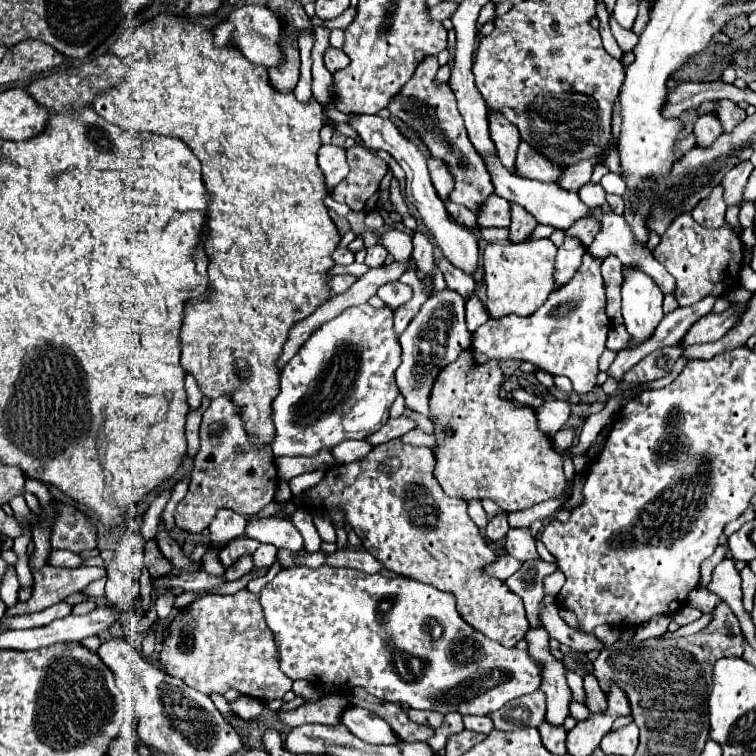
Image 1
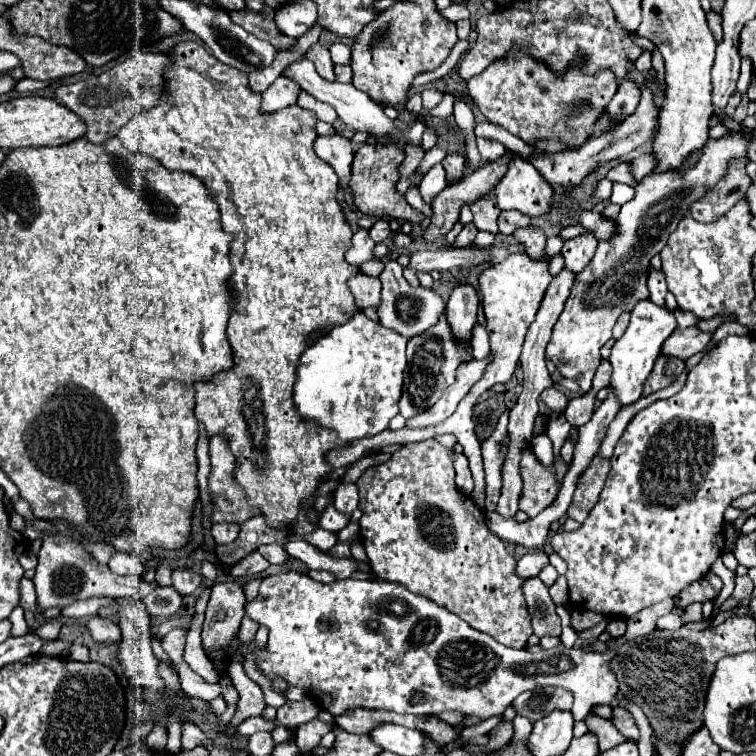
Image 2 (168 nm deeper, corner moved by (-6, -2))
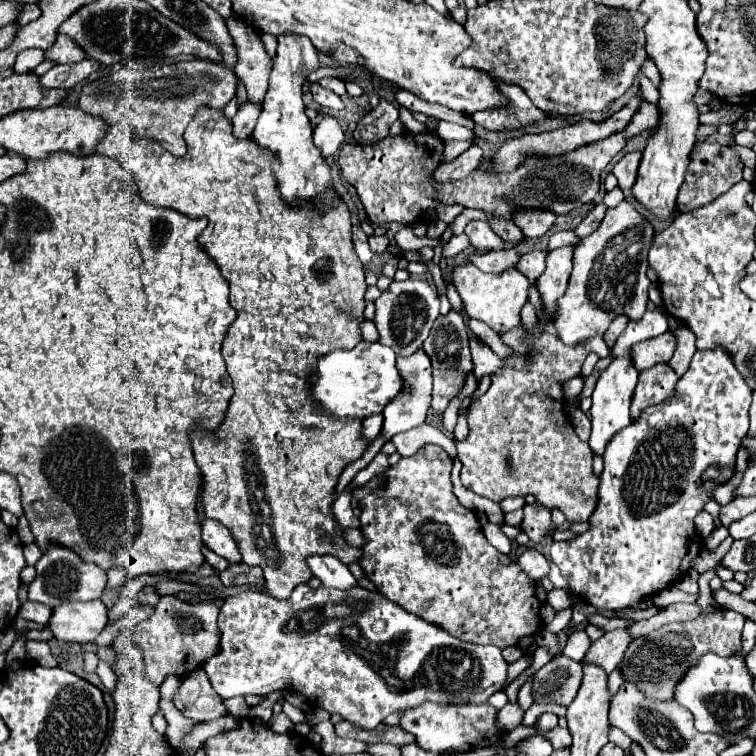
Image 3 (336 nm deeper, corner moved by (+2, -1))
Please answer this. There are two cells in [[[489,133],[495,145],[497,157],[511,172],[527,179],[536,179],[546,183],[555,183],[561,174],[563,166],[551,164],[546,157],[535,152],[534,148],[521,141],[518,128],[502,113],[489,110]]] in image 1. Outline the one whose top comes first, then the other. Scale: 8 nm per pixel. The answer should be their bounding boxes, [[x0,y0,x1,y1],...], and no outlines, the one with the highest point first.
[[488,110,521,172],[515,140,563,183]]

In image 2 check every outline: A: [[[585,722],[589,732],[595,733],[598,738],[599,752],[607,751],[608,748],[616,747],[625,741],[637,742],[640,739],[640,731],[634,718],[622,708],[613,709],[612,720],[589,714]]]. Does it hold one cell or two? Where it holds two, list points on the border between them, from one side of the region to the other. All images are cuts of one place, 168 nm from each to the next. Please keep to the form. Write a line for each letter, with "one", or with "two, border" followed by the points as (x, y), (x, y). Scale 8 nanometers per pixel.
A: two, border (611, 720), (611, 723), (629, 739)

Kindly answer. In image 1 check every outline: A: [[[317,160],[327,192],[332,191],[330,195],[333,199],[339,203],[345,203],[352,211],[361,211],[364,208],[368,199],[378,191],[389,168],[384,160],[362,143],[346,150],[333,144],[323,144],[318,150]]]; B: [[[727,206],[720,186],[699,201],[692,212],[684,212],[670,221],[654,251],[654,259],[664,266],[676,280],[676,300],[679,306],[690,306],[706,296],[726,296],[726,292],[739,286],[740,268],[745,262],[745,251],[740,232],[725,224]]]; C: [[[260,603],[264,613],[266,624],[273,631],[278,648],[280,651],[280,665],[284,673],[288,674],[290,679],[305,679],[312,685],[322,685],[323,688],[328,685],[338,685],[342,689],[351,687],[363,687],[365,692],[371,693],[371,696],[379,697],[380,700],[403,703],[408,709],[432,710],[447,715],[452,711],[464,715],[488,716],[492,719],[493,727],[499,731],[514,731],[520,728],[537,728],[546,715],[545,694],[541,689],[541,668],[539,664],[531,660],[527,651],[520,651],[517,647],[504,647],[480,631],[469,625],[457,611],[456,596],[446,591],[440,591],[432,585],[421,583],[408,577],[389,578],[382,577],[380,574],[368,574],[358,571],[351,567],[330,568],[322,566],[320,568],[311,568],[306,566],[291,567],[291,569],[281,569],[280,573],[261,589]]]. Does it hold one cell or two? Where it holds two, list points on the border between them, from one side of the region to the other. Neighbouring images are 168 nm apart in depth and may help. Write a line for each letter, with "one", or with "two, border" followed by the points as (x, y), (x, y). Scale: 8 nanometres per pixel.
A: two, border (346, 150), (345, 159), (348, 171), (332, 192)
B: two, border (691, 212), (690, 215), (703, 227), (717, 228), (724, 224)
C: two, border (538, 689), (517, 696), (486, 715)

